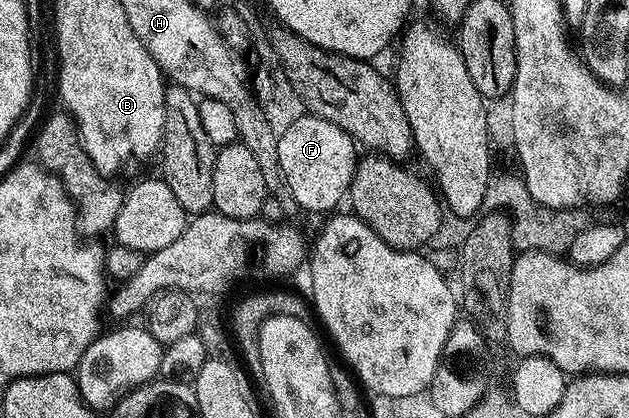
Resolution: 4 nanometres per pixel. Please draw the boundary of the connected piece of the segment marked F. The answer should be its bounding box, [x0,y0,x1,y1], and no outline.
[279,117,359,214]

